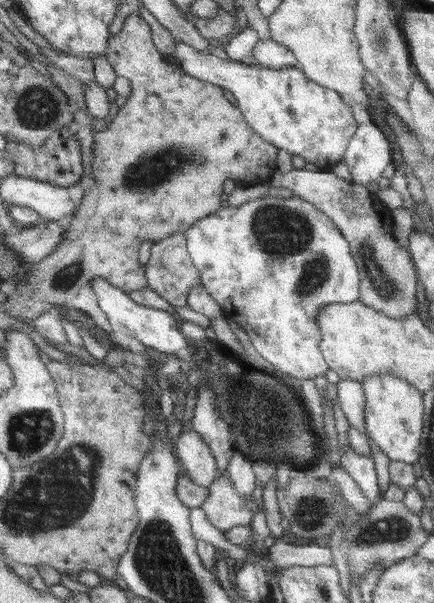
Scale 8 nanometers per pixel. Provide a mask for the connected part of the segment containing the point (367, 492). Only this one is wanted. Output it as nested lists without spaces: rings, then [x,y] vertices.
[[[351,447],[347,448],[345,453],[340,456],[340,467],[343,467],[357,482],[363,495],[371,503],[382,499],[383,496],[380,496],[379,484],[377,484],[376,465],[371,456],[357,454]]]

